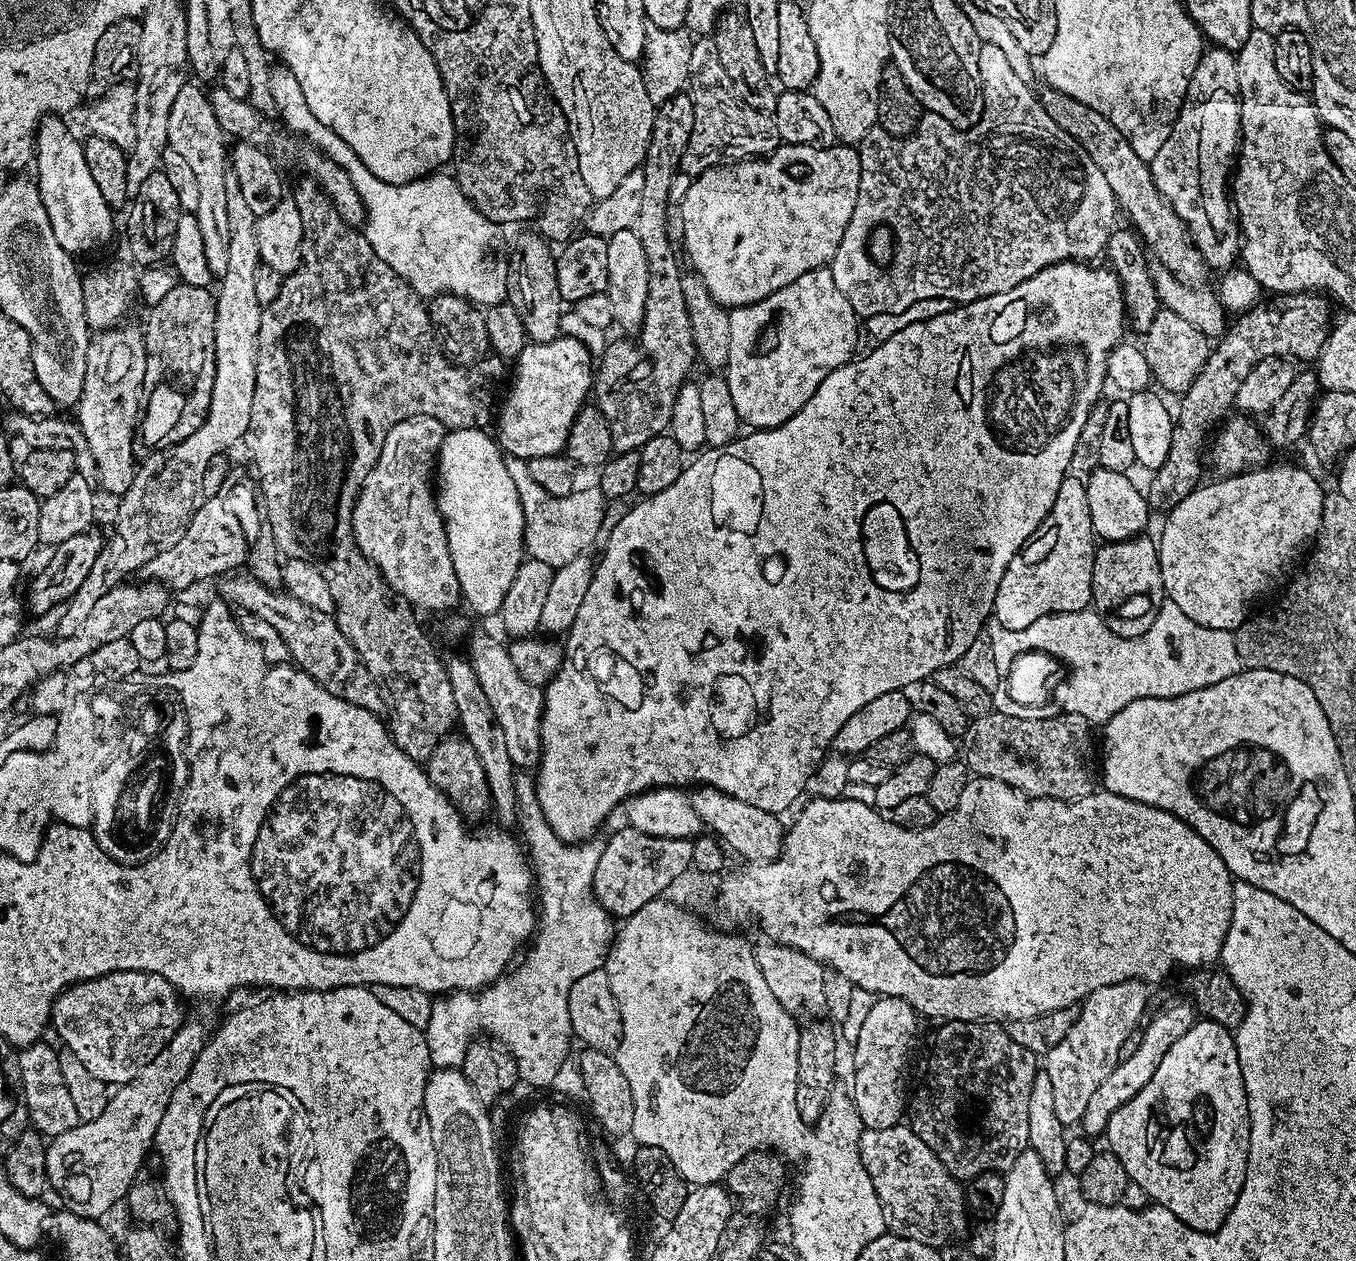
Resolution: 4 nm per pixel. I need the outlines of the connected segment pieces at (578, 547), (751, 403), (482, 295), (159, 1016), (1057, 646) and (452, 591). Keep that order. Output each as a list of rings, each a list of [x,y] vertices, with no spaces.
[[[508,456],[506,470],[510,470],[510,478],[514,478],[514,486],[518,490],[520,505],[524,511],[524,547],[527,555],[538,562],[546,562],[553,570],[572,562],[580,553],[587,553],[596,539],[599,541],[600,527],[604,524],[604,507],[606,501],[599,487],[577,487],[565,497],[554,497],[542,488],[528,473],[528,461],[519,460],[517,456]]]
[[[828,266],[810,270],[810,274],[802,274],[802,278],[794,278],[790,286],[774,290],[774,294],[757,304],[731,309],[728,316],[730,352],[726,379],[730,386],[730,398],[734,398],[738,418],[752,430],[777,428],[782,426],[782,422],[794,418],[794,414],[806,406],[814,390],[818,390],[820,383],[853,359],[855,353],[852,351],[856,348],[858,317],[846,294],[838,290]]]
[[[283,66],[273,67],[270,74],[270,94],[274,94],[279,119],[296,136],[303,138],[311,147],[319,149],[346,172],[364,204],[363,224],[365,224],[362,224],[362,231],[370,242],[370,246],[374,246],[374,254],[378,254],[378,258],[382,258],[382,262],[386,262],[390,270],[397,272],[421,298],[438,296],[441,292],[453,292],[455,296],[462,296],[472,301],[473,305],[487,306],[501,303],[507,297],[505,269],[495,268],[488,261],[488,247],[491,246],[492,239],[498,232],[497,225],[487,220],[465,198],[455,175],[429,174],[421,179],[412,180],[408,184],[382,182],[382,178],[370,174],[362,158],[358,158],[358,154],[354,154],[354,150],[350,150],[350,146],[346,146],[346,142],[342,142],[342,138],[338,138],[338,134],[334,134],[330,126],[322,126],[322,122],[314,118],[310,106],[306,106],[306,98],[302,98],[302,86],[298,86],[298,78],[294,78],[290,69]]]
[[[111,972],[65,988],[52,1003],[50,1024],[60,1035],[59,1043],[71,1050],[94,1078],[109,1086],[119,1086],[130,1082],[142,1066],[149,1064],[163,1048],[175,1041],[177,1030],[186,1020],[180,1003],[182,1000],[176,987],[156,972]]]
[[[1171,602],[1161,604],[1150,630],[1133,640],[1124,640],[1110,631],[1104,619],[1094,610],[1059,612],[1053,616],[1043,616],[1038,618],[1038,622],[1030,622],[1026,630],[1013,632],[992,622],[987,625],[986,636],[987,632],[988,644],[992,647],[990,664],[997,673],[1007,673],[1008,669],[1017,663],[1016,656],[1022,655],[1023,652],[1045,652],[1046,655],[1053,656],[1056,659],[1053,661],[1059,662],[1066,669],[1066,678],[1054,693],[1057,709],[1060,712],[1078,714],[1093,726],[1104,725],[1118,710],[1122,710],[1122,706],[1138,698],[1174,698],[1190,694],[1190,690],[1214,686],[1214,682],[1222,682],[1222,678],[1230,678],[1242,668],[1236,649],[1236,637],[1232,632],[1202,626],[1186,618],[1186,614],[1182,614],[1182,610],[1178,610],[1178,606]]]
[[[419,416],[418,418],[410,418],[406,422],[398,422],[398,426],[394,426],[390,430],[390,434],[386,434],[386,442],[382,446],[382,454],[378,454],[378,462],[370,470],[370,474],[366,478],[366,482],[360,488],[360,493],[356,499],[356,505],[352,511],[352,529],[354,530],[354,538],[358,542],[358,550],[362,550],[362,554],[380,571],[382,578],[395,590],[398,594],[402,594],[402,598],[406,598],[411,602],[413,608],[423,610],[429,608],[432,612],[444,612],[447,608],[452,608],[457,603],[461,603],[460,587],[458,586],[458,574],[454,574],[454,562],[450,558],[450,546],[446,538],[446,530],[444,529],[444,519],[440,516],[437,497],[434,495],[434,469],[436,467],[436,455],[440,453],[440,447],[444,441],[444,433],[446,429],[442,422],[438,422],[438,418],[426,418]]]

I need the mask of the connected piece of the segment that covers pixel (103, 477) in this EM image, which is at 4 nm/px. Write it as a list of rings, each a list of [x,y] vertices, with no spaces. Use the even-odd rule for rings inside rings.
[[[127,324],[97,331],[89,339],[84,389],[80,395],[79,404],[74,408],[75,419],[80,425],[82,434],[86,434],[86,442],[90,442],[90,451],[94,454],[96,480],[113,498],[119,498],[126,494],[126,490],[134,480],[138,456],[132,453],[132,443],[135,445],[138,440],[138,421],[142,416],[142,393],[146,378],[144,333],[137,325],[135,328],[134,325]]]

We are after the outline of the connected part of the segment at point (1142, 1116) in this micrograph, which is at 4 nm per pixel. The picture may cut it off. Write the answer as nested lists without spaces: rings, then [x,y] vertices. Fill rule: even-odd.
[[[1203,1018],[1197,1019],[1192,1028],[1186,1030],[1186,1034],[1182,1034],[1182,1038],[1178,1038],[1178,1042],[1174,1042],[1174,1046],[1170,1046],[1170,1050],[1166,1050],[1166,1058],[1162,1058],[1162,1062],[1158,1062],[1158,1070],[1154,1070],[1154,1078],[1150,1078],[1150,1082],[1146,1082],[1146,1086],[1142,1086],[1142,1090],[1138,1090],[1138,1094],[1134,1094],[1134,1098],[1130,1098],[1130,1102],[1126,1102],[1126,1106],[1114,1110],[1108,1123],[1107,1140],[1107,1147],[1118,1158],[1118,1162],[1122,1162],[1128,1179],[1142,1186],[1149,1201],[1170,1210],[1170,1214],[1174,1214],[1183,1224],[1194,1230],[1217,1232],[1223,1226],[1224,1219],[1230,1214],[1238,1194],[1244,1188],[1246,1162],[1248,1161],[1248,1095],[1242,1082],[1242,1070],[1238,1066],[1235,1035],[1225,1025],[1218,1022]]]

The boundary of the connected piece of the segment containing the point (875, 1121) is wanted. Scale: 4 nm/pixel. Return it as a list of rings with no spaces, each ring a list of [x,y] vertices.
[[[881,996],[876,998],[870,1008],[870,1014],[863,1022],[852,1052],[852,1088],[850,1095],[856,1113],[860,1116],[864,1128],[886,1130],[897,1127],[901,1123],[900,1115],[906,1112],[906,1096],[904,1100],[904,1067],[908,1064],[908,1055],[912,1052],[912,1043],[916,1040],[916,1020],[918,1013],[906,1001],[897,996]]]

